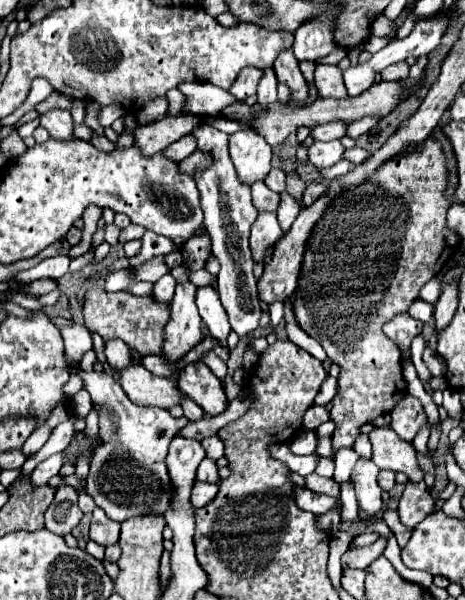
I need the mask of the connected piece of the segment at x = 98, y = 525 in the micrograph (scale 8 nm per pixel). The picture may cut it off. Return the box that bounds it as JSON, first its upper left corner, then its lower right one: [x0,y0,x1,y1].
[89,509,119,545]

